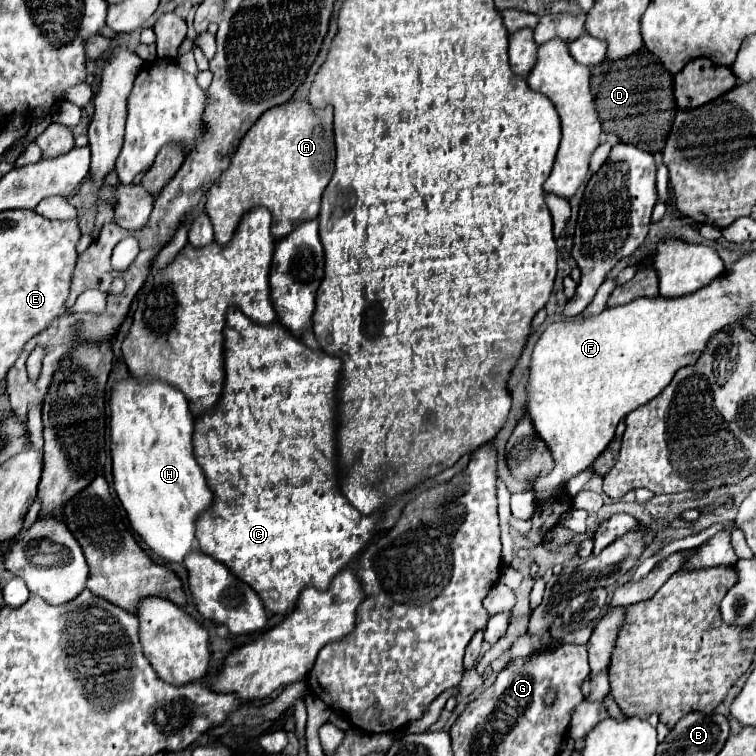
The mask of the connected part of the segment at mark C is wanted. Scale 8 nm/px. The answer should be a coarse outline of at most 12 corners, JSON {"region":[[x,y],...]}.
{"region":[[230,308],[200,550],[274,614],[370,542],[342,362]]}

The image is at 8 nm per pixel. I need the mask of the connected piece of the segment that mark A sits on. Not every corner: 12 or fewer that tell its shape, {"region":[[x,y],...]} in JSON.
{"region":[[332,106],[266,110],[210,186],[214,240],[254,206],[276,240],[316,218]]}

